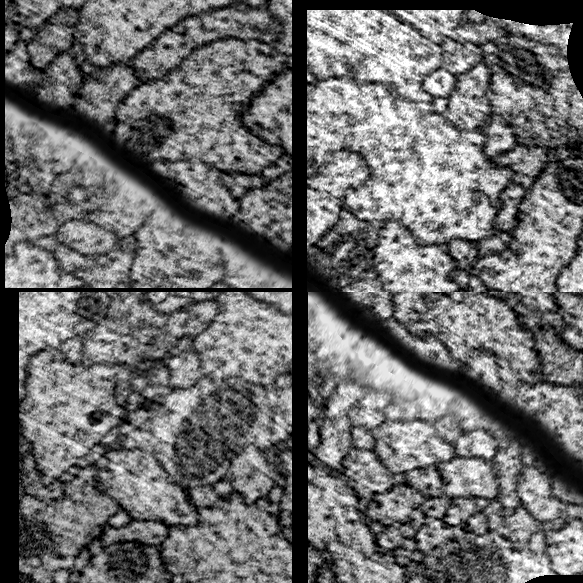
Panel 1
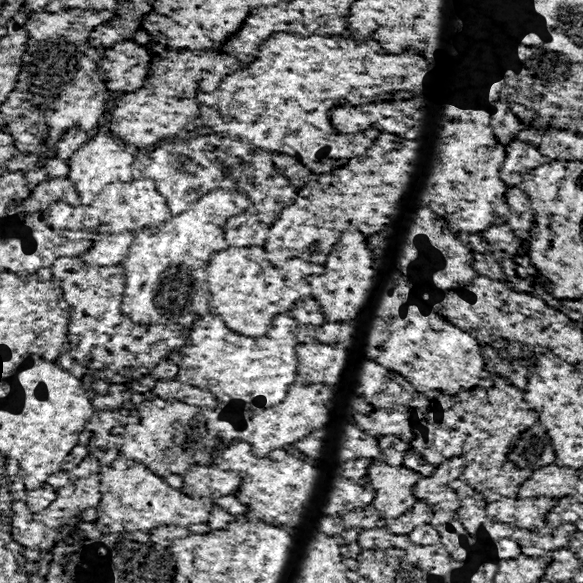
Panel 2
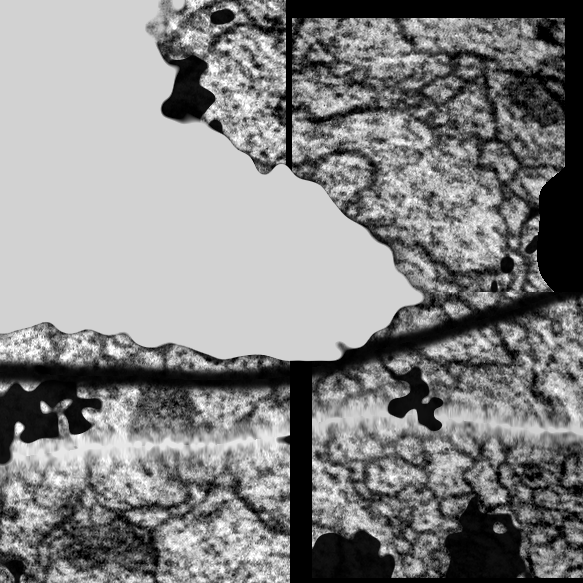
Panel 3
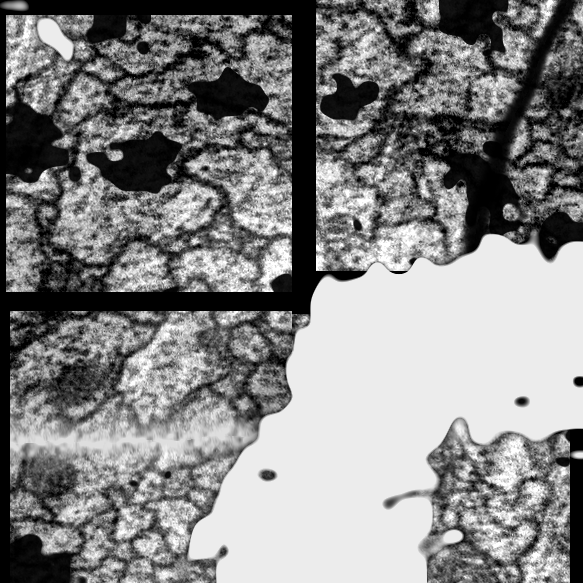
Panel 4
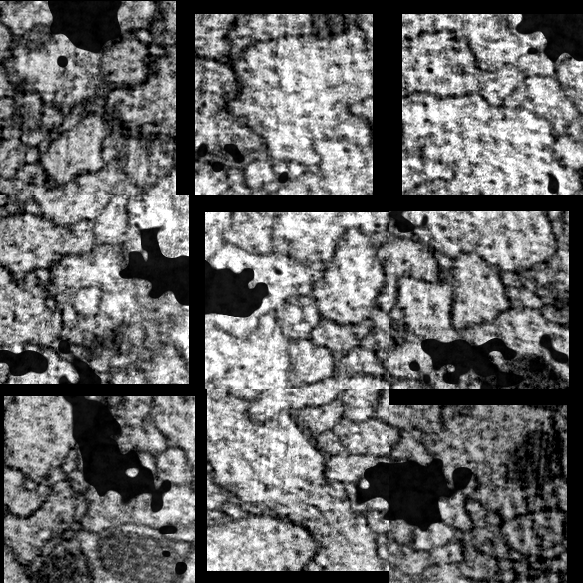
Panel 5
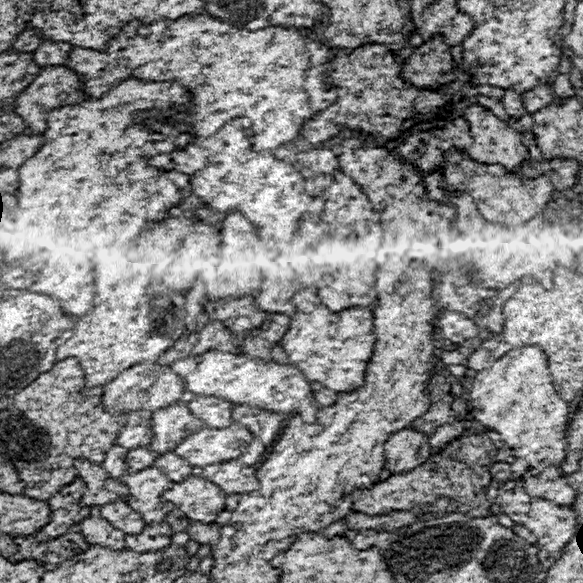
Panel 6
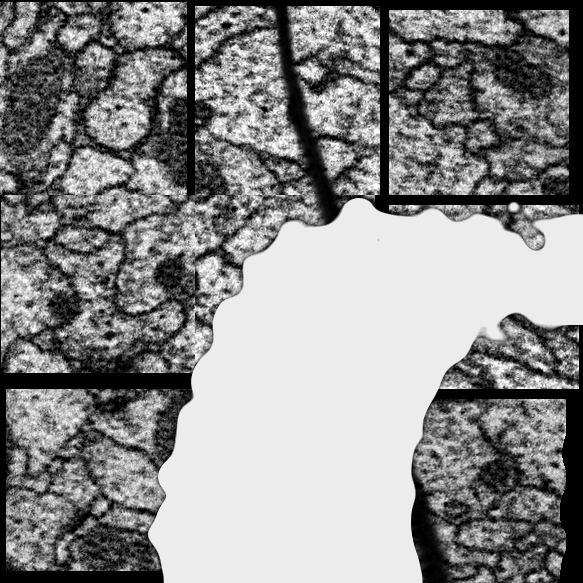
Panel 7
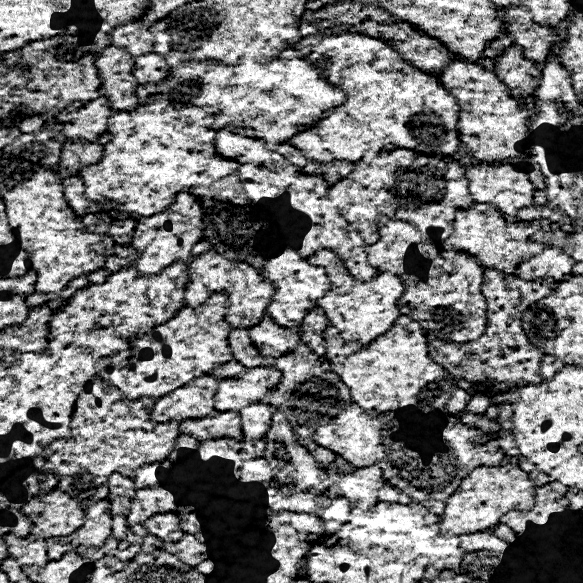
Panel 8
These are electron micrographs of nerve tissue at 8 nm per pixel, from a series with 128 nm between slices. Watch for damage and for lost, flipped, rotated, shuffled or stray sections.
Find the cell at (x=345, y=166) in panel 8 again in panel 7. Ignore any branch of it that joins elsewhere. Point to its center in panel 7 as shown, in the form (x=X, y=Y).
(x=286, y=171)

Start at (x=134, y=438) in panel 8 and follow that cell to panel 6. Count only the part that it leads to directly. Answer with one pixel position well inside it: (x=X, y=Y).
(x=48, y=423)

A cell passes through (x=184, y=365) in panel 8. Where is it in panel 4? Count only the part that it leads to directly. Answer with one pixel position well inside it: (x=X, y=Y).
(x=188, y=349)

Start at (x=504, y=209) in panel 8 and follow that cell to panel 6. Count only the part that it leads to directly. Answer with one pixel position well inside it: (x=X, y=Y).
(x=494, y=142)

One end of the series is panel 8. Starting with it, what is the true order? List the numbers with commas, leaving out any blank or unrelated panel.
8, 1, 7, 3, 2, 4, 5, 6

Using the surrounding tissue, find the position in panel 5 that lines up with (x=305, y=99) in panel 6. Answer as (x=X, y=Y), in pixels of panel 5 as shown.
(x=272, y=112)

